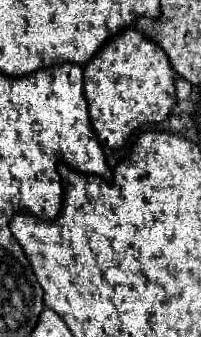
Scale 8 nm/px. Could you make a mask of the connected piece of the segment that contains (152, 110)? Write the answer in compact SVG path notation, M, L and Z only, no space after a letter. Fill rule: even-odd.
M126 27L110 37L84 65L84 95L88 101L90 123L100 143L120 149L142 125L164 121L170 107L176 103L176 77L178 75L172 71L162 47L134 27Z

